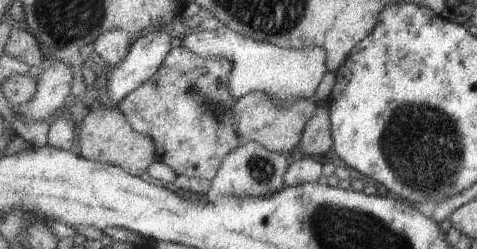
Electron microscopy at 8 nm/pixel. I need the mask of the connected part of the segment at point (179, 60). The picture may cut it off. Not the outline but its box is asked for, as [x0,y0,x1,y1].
[117,46,245,180]

